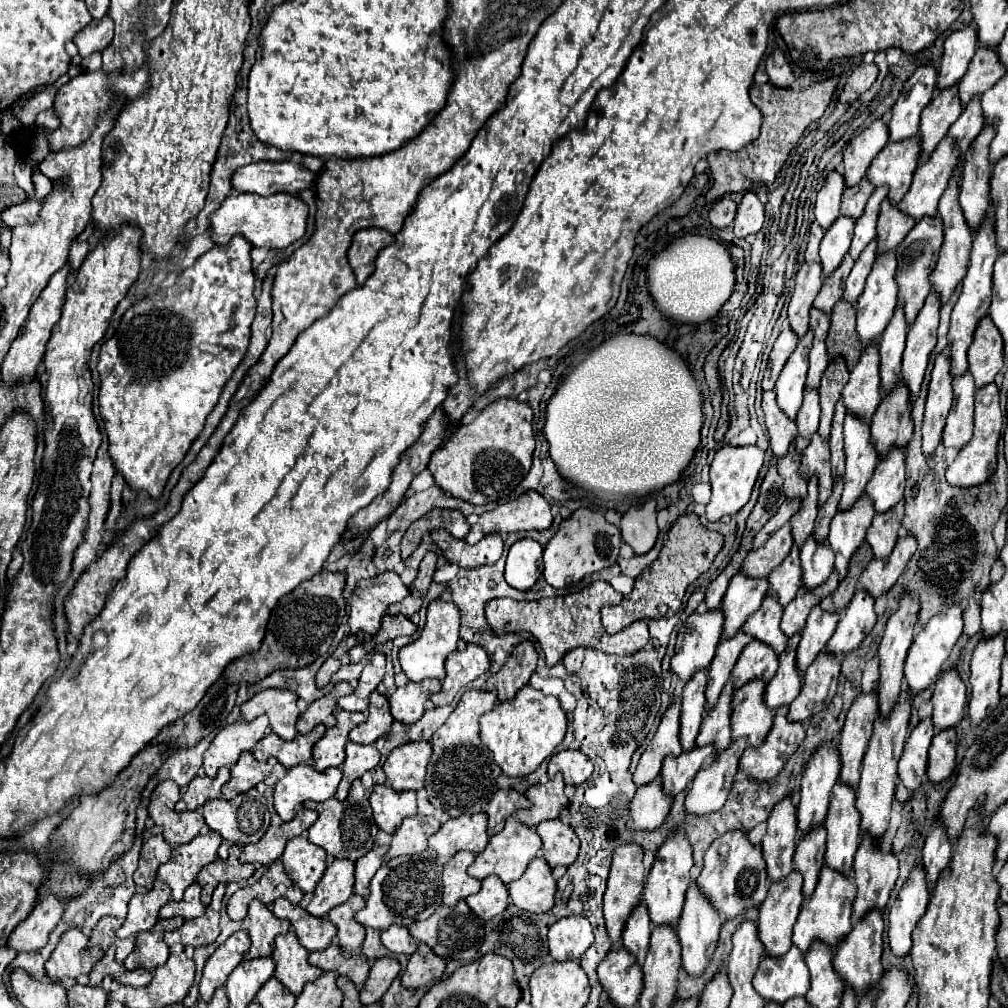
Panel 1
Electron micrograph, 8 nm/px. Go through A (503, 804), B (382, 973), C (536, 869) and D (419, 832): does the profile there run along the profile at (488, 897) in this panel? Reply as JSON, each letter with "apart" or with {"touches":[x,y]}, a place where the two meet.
{"A":"apart","B":"apart","C":{"touches":[508,893]},"D":"apart"}

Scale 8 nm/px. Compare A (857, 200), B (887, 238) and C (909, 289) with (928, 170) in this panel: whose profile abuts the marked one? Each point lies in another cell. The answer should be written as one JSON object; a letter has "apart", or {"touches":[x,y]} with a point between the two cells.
{"A":"apart","B":{"touches":[905,214]},"C":{"touches":[925,217]}}

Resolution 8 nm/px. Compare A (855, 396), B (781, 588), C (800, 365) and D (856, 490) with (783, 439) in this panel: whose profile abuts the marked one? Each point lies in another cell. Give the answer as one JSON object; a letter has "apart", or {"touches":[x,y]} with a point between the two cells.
{"A":"apart","B":"apart","C":{"touches":[781,409]},"D":"apart"}

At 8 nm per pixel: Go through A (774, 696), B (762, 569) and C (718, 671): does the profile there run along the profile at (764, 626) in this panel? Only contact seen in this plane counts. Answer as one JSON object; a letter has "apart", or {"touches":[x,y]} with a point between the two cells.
{"A":{"touches":[785,647]},"B":"apart","C":{"touches":[747,634]}}

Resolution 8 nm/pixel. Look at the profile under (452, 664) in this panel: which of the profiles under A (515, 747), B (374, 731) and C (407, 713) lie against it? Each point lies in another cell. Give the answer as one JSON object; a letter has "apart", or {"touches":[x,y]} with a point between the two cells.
{"A":"apart","B":"apart","C":{"touches":[437,691]}}

